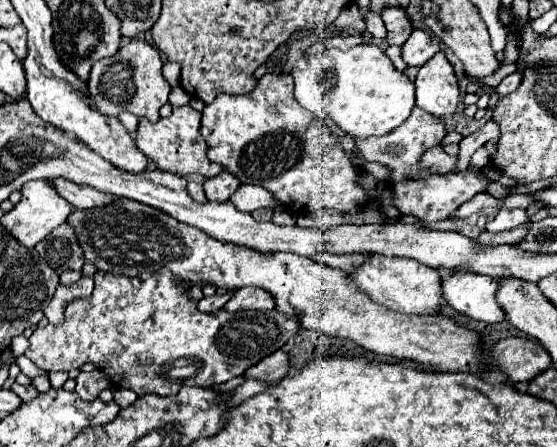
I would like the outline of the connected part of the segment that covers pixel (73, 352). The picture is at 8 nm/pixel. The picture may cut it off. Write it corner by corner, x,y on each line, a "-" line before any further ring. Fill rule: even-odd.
97,272
95,274
95,288
91,292
89,298
77,298
73,300
67,308
65,308
65,320
63,324
47,324
43,328
35,328
29,342
31,346
25,350
25,356
41,370
47,370
47,372
53,372
53,370
63,370
63,372
69,372
73,368
81,368
85,362
91,362
95,364
99,370
103,370
107,374
107,378
111,380
113,386
119,386
119,388
129,388
133,390
137,396
143,396
143,394
157,394
157,396
169,396
169,394
175,394
179,392
181,386
199,386
199,388
209,388
213,384
221,384
221,382
227,382
235,376
241,376
247,368
255,366
259,360
263,360
265,356
269,356
271,352
279,350
285,346
285,342
299,330
299,318
297,316
291,316
287,318
285,314
281,314
277,308
275,310
239,310
239,312
227,312
227,310
217,310
217,312
211,312
211,314
205,314
205,312
199,312
197,308
197,302
189,298
189,286
183,284
183,280
179,276
175,276
173,272
141,272
139,276
131,278
131,276
117,276
117,274
111,274
111,272

